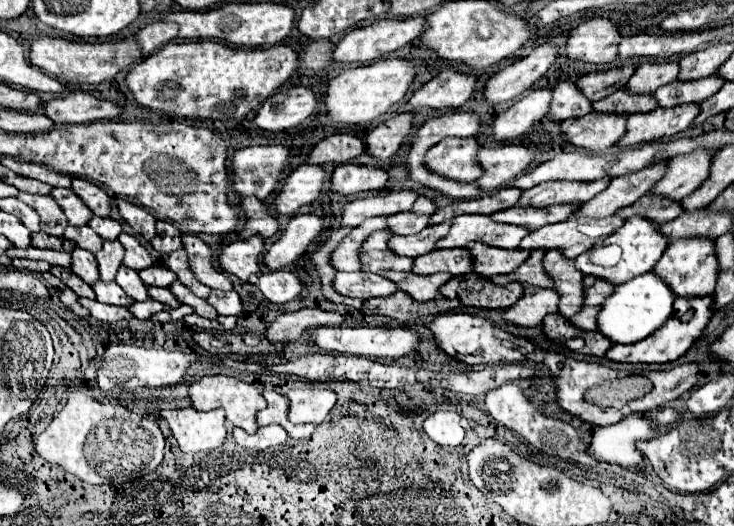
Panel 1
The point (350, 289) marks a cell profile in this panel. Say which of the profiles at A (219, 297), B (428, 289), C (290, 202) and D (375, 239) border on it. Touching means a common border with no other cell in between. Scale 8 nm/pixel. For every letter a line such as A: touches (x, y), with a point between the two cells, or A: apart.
A: apart
B: touches (388, 280)
C: apart
D: touches (368, 271)

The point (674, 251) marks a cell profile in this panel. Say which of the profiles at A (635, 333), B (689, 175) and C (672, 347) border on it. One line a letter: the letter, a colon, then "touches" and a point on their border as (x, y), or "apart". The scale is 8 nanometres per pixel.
A: touches (664, 282)
B: apart
C: touches (693, 297)

